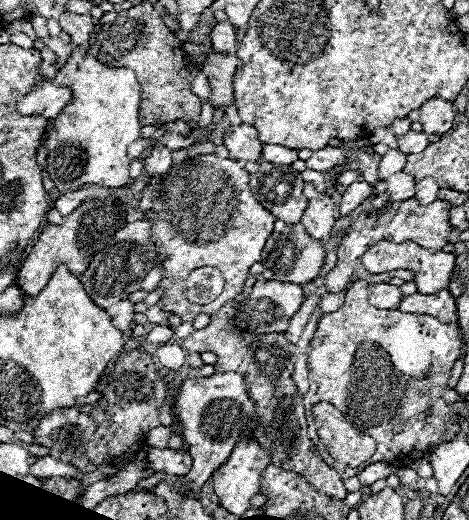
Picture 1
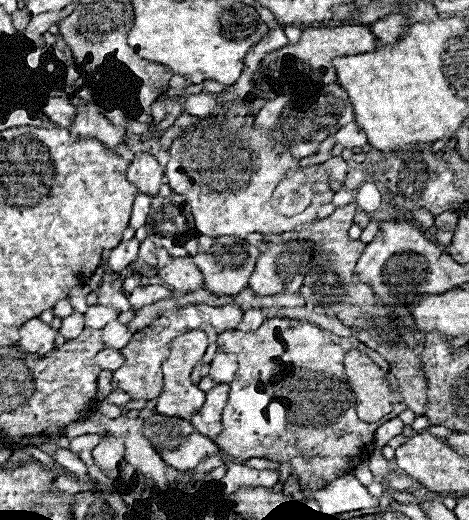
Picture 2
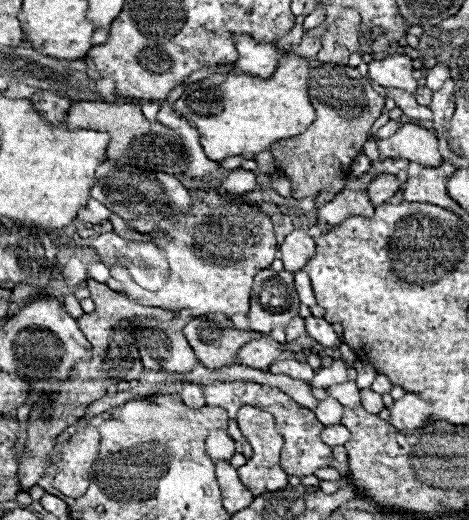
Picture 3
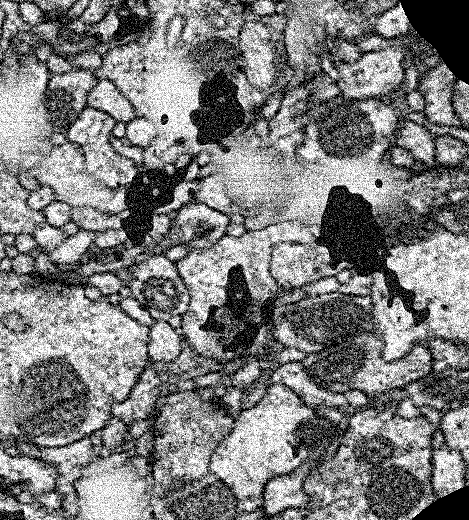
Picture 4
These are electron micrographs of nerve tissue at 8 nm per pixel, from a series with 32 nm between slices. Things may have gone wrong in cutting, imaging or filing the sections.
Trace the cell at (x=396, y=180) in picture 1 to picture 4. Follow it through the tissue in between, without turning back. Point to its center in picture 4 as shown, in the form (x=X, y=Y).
(x=56, y=213)

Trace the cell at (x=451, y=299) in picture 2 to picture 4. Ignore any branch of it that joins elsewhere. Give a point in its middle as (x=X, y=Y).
(x=373, y=73)

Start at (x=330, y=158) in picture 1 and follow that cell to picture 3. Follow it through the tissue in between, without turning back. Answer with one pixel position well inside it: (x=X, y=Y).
(x=318, y=328)

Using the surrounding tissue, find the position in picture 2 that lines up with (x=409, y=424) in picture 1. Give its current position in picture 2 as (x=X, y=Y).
(x=329, y=442)

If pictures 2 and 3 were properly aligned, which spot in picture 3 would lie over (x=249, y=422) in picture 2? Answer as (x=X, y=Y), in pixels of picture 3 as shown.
(x=193, y=497)

